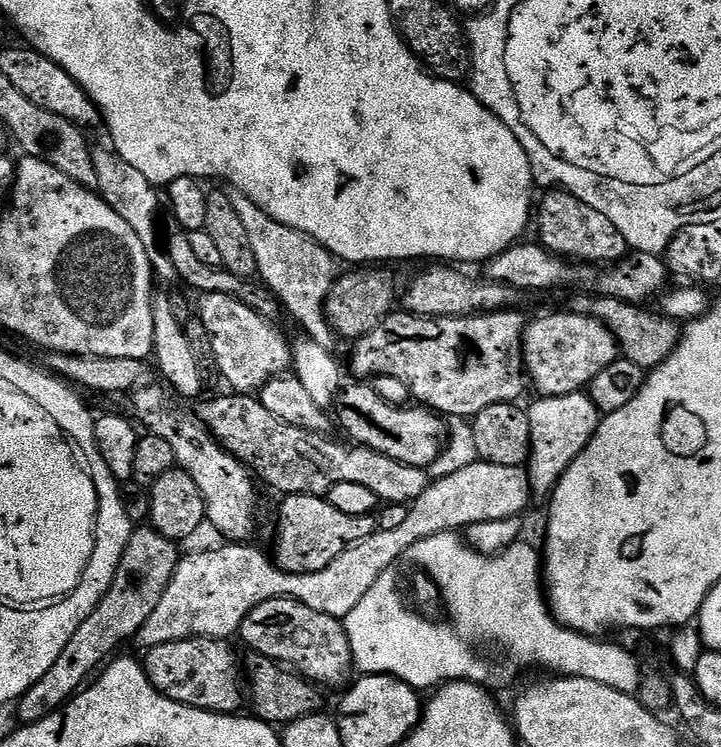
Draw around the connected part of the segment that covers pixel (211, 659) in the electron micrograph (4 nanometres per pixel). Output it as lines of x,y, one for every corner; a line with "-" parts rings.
202,638
201,640
179,640
178,642
162,642
162,646
154,646
143,653
142,663
148,681
166,698
175,704
185,704
198,710
219,712
221,716
239,713
246,704
246,688
242,683
242,664
236,660
236,652
228,640

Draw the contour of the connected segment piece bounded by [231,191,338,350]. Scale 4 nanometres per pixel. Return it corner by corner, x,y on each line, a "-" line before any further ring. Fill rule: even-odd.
238,191
231,193
234,208
246,226
246,234
250,237
250,246
254,249
256,276
262,281
265,288
269,288
283,309
290,312
294,319
301,324
305,335
318,342
318,346
326,346
329,350
335,349
338,337
332,331
330,322
324,313
324,303
330,294
333,284
338,279
337,261
331,252
328,252
314,238
305,232
294,230
263,212
249,196
243,196

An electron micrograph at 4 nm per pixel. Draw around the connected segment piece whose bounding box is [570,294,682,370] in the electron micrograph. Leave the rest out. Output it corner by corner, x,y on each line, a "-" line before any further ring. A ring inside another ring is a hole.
587,295
574,297
570,310
576,316
602,322
602,326
606,326
606,330
614,334
623,359
634,362
634,366
642,366
646,370
662,366
662,362
666,362
666,358
670,358
670,354
674,354
674,350
679,346
682,335
681,321
672,320
656,310
651,312
651,307
648,306
628,304
624,300
609,296

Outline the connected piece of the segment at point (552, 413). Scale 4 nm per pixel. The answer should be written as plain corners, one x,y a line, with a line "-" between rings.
581,390
565,396
546,396
536,398
532,405
527,405
526,411
530,418
530,442
532,449
528,455
526,471
532,487
533,497
551,497
556,484
566,474
570,462
586,450
590,438
598,430
602,413
594,406
587,391

